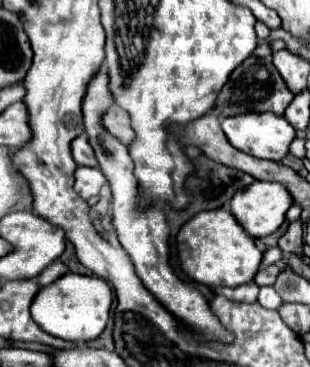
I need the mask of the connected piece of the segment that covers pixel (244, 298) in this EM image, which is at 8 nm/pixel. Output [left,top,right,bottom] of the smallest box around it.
[220,282,258,302]

